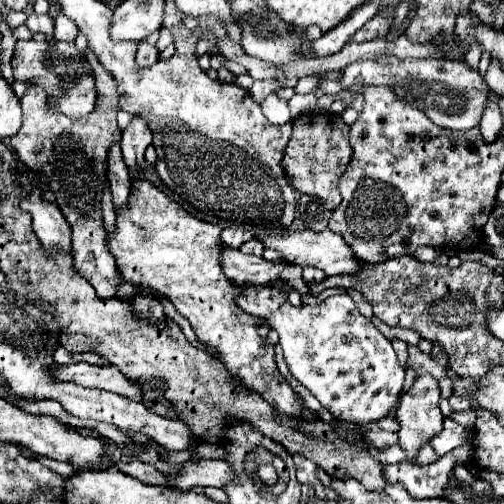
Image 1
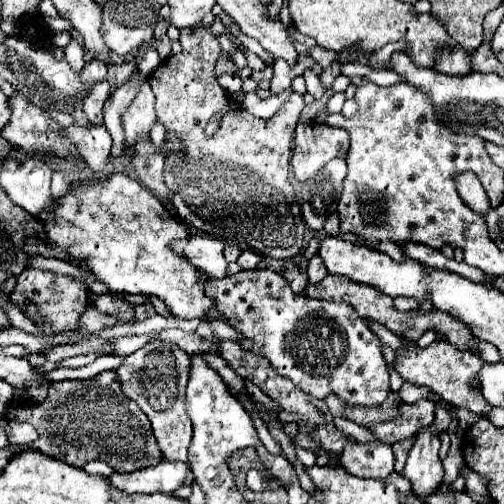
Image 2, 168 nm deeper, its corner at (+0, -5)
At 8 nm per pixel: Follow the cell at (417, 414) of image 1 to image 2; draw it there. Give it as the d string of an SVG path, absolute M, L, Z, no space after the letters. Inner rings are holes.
M435 424L421 428L415 434L415 442L409 450L403 476L411 482L413 494L417 498L431 494L443 482L443 466L437 456L439 446L441 442L439 434L435 432Z

